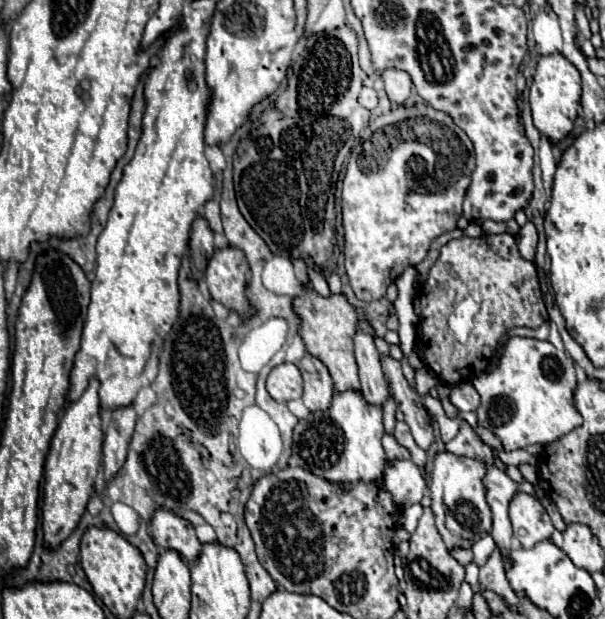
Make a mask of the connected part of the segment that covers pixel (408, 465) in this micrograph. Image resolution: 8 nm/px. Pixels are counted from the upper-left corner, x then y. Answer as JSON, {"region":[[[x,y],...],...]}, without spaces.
{"region":[[[394,458],[394,460],[386,460],[384,486],[392,494],[396,506],[406,508],[422,500],[426,482],[422,478],[420,468],[412,460]]]}

